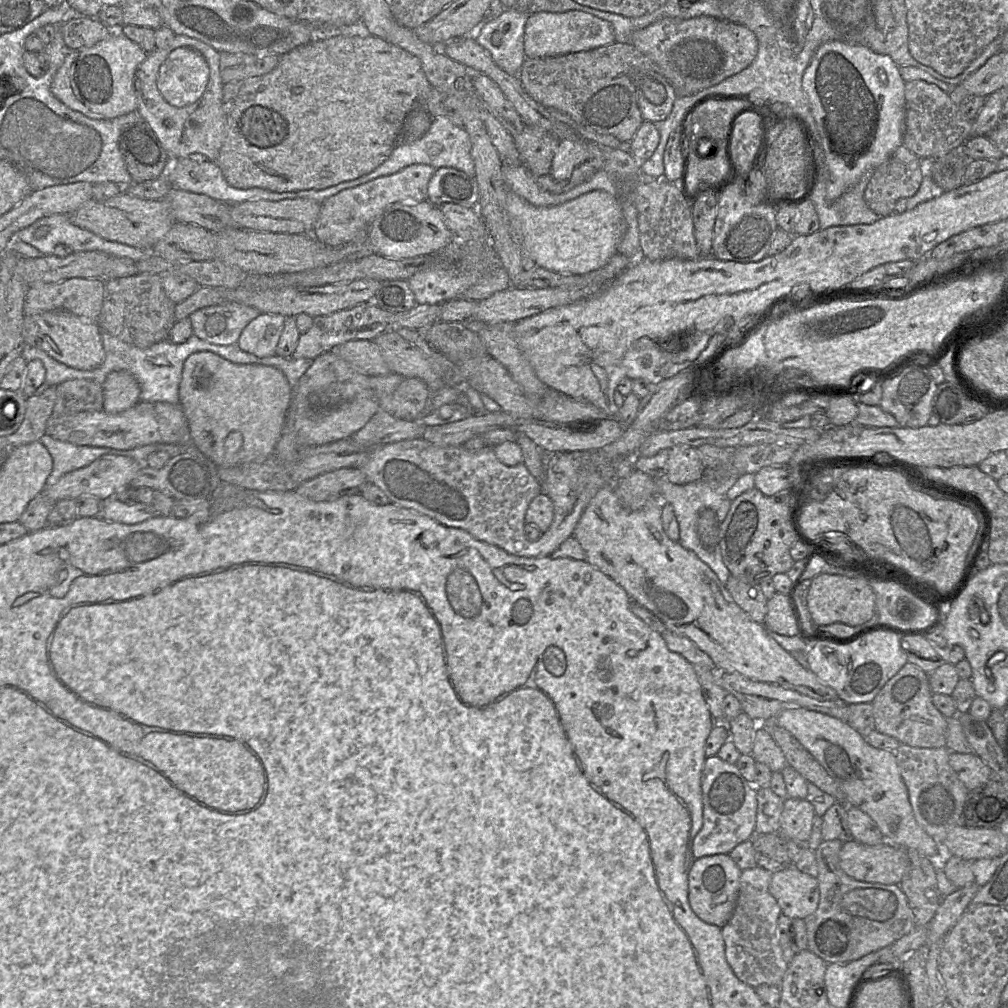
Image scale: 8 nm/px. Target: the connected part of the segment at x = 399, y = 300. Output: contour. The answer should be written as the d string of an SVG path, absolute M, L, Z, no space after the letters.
M407 280L381 281L373 302L381 309L392 313L406 312L417 305Z

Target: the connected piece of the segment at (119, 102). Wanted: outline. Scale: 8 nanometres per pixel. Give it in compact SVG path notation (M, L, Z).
M112 30L110 35L92 47L69 51L61 67L56 72L51 92L68 108L97 120L113 119L137 110L134 76L146 53L138 44L123 35L120 30Z

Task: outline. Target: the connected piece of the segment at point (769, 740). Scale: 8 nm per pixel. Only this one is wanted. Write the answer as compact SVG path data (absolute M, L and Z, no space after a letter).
M757 726L751 755L756 762L765 764L772 772L781 772L787 765L782 750L764 726Z

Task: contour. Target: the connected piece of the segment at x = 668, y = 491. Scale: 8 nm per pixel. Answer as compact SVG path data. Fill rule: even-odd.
M729 477L721 482L696 481L685 485L677 485L669 482L666 478L654 479L657 486L657 497L662 502L668 502L672 505L675 516L679 525L679 543L686 549L692 550L698 558L706 563L713 572L718 576L719 580L725 584L730 576L730 571L722 560L721 553L716 548L705 548L697 533L697 520L700 511L704 509L713 509L716 513L720 503L726 498L729 489L735 484L739 477Z

